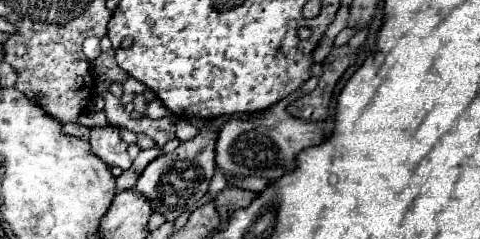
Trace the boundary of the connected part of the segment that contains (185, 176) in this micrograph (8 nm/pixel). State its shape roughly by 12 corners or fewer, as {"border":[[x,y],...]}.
{"border":[[213,120],[157,156],[133,192],[173,222],[197,208],[215,170]]}

